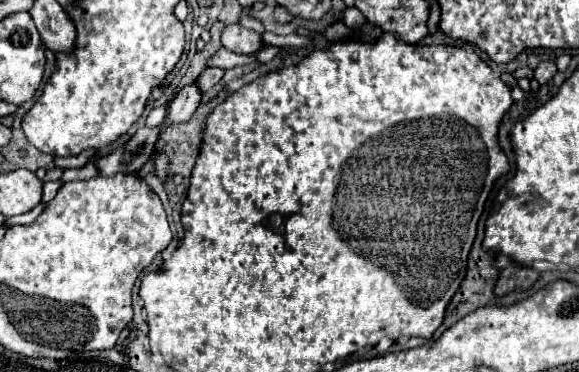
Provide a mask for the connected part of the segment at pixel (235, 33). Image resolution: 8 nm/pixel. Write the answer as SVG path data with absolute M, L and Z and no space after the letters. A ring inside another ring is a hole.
M239 24L233 26L225 26L223 36L221 36L221 44L237 54L253 54L261 48L263 38L257 32L251 32Z

